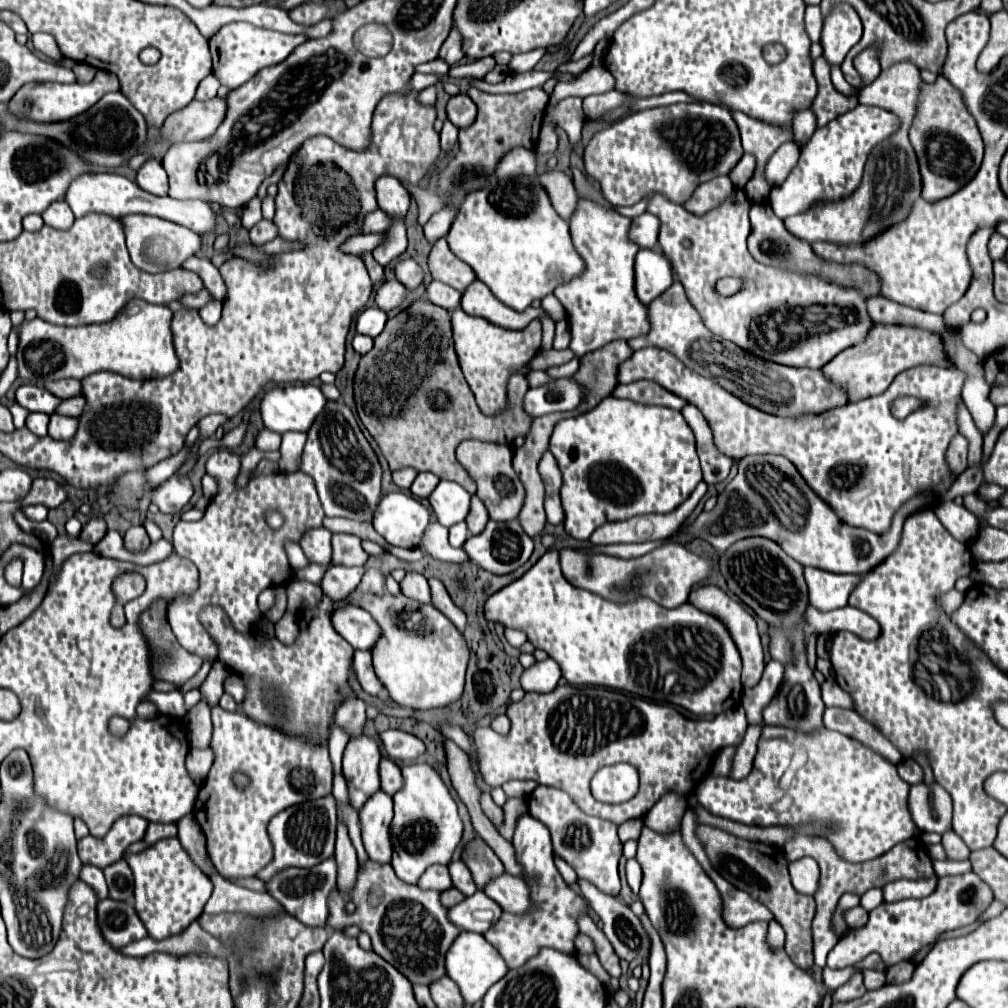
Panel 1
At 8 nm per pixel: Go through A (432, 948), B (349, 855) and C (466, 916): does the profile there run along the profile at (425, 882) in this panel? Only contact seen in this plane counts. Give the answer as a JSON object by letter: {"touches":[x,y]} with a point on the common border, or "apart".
{"A":{"touches":[427,889]},"B":"apart","C":"apart"}

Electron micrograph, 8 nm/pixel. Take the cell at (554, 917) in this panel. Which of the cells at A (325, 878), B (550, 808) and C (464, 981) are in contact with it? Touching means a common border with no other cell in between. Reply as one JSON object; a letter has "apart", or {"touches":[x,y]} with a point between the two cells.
{"A":"apart","B":{"touches":[547,830]},"C":{"touches":[496,950]}}

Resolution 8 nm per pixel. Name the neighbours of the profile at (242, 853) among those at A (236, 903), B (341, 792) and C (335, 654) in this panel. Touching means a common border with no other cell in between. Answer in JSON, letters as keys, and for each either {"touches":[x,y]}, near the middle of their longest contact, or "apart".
{"A":{"touches":[222,876]},"B":{"touches":[332,784]},"C":{"touches":[280,730]}}

